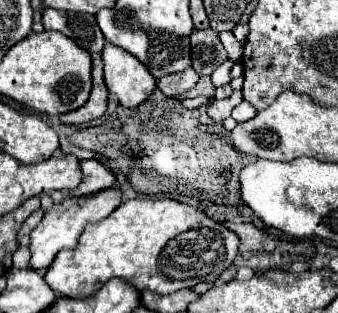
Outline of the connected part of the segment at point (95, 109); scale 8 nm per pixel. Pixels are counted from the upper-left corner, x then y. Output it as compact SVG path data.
M93 57L93 91L89 95L89 101L73 111L73 113L63 113L59 119L65 125L81 125L81 123L89 123L93 119L99 119L105 109L107 109L107 87L103 81L103 63L101 57Z

